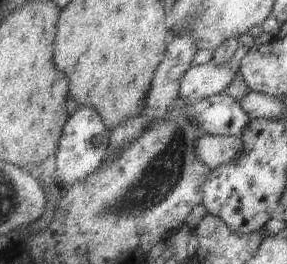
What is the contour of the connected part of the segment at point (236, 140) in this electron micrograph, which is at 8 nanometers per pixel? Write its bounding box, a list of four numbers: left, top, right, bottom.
[195,133,242,168]

